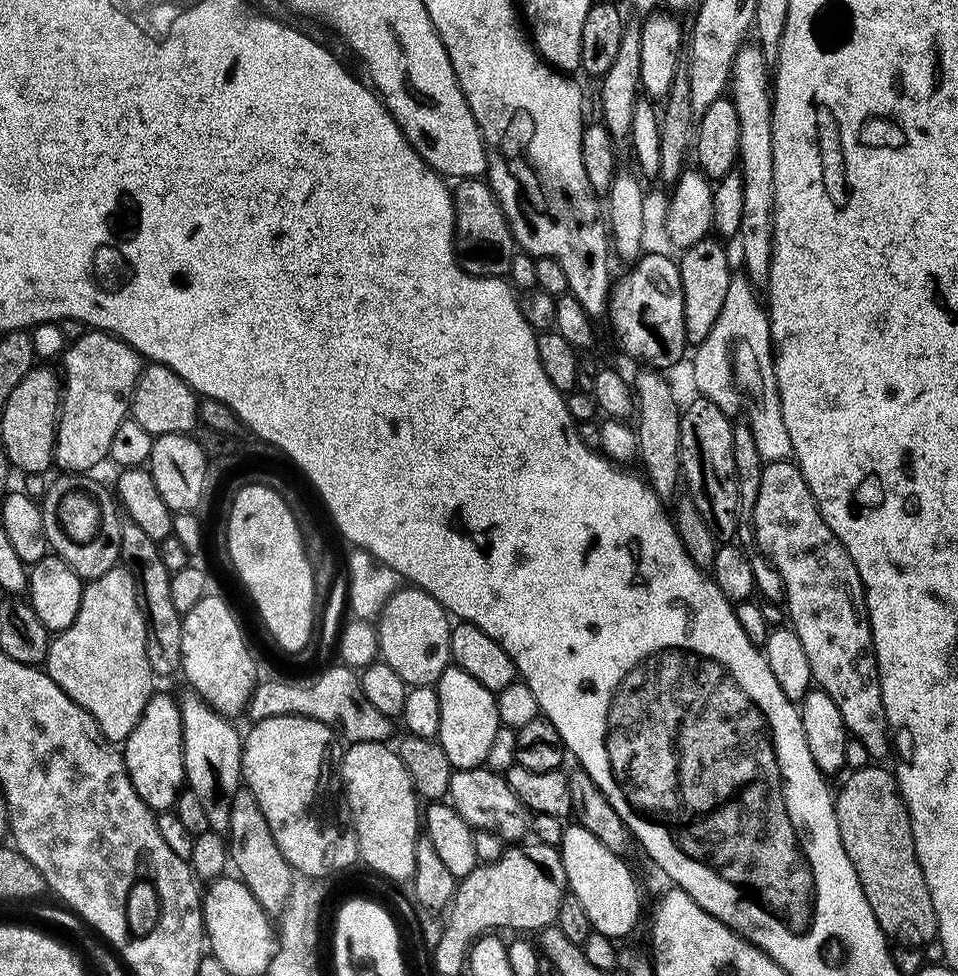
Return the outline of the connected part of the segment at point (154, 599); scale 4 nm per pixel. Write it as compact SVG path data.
M126 520L121 523L120 529L120 561L127 569L135 582L135 597L138 600L139 612L144 618L144 627L147 634L147 658L150 661L152 672L157 676L172 676L181 671L182 662L182 613L174 608L170 598L170 586L173 573L166 570L160 557L159 543L148 534L143 533L142 528L136 523Z

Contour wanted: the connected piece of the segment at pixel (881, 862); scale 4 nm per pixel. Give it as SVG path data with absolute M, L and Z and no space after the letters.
M867 766L856 771L852 770L843 777L844 785L841 786L840 792L838 788L834 796L838 830L842 846L846 850L846 858L850 858L854 874L858 874L862 894L866 894L866 902L870 902L870 910L874 910L874 918L880 929L884 931L889 941L905 948L920 950L931 940L937 939L934 902L930 898L930 890L926 886L924 871L916 853L912 815L909 814L908 804L900 792L900 782L889 769L887 772L880 767L884 766Z

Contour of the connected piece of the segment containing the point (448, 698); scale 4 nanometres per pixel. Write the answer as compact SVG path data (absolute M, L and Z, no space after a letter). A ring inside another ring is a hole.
M450 666L435 685L440 707L440 735L438 741L453 769L479 768L489 763L494 738L502 727L496 693L486 690L482 682L474 682L466 670Z

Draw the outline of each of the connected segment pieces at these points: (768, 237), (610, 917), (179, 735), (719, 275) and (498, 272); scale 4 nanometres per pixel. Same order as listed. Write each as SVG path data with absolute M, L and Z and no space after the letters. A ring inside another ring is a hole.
M744 42L736 51L732 62L730 77L730 99L734 110L738 114L738 142L740 155L738 157L738 171L742 178L742 218L740 219L740 256L744 259L744 274L751 281L753 287L765 285L769 278L770 262L772 261L772 210L774 208L774 150L772 149L772 97L770 82L766 80L769 69L766 58L762 54L760 45L755 42Z
M583 826L565 827L558 845L566 870L568 888L586 906L593 929L611 938L628 936L640 920L640 892L632 872L623 864L621 857L602 844Z
M157 691L146 702L138 726L123 741L122 755L134 790L153 810L175 809L186 784L183 750L183 722L175 695Z
M705 238L687 245L684 257L679 257L680 283L678 291L684 301L684 339L689 345L698 346L714 330L718 314L722 314L722 302L726 302L726 290L734 272L728 269L728 252L716 238Z
M460 178L455 181L452 193L452 209L456 215L456 226L454 229L454 244L461 253L465 252L468 257L463 257L462 267L469 276L487 276L489 278L504 278L507 273L511 273L511 258L518 250L516 240L512 236L512 231L508 225L506 214L502 206L496 200L491 186L484 178Z

